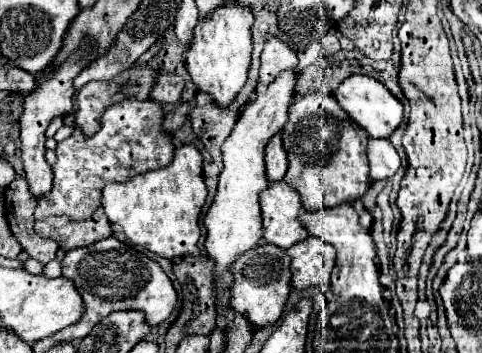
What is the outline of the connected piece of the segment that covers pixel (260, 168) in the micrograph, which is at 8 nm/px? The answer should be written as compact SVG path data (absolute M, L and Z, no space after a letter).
M296 71L294 73L280 73L278 81L270 83L264 91L258 91L256 99L242 109L242 115L238 123L234 125L232 133L222 143L222 173L218 179L218 191L214 197L212 207L208 209L204 217L204 225L208 229L206 237L206 251L216 261L216 283L218 283L218 301L224 309L226 329L230 327L230 321L234 317L234 311L228 307L230 297L230 283L232 273L230 263L238 259L240 253L252 249L258 239L262 237L262 217L260 217L260 191L268 187L266 181L266 165L264 165L264 149L270 137L280 133L282 125L288 117L288 107L294 101L294 85L296 85Z

